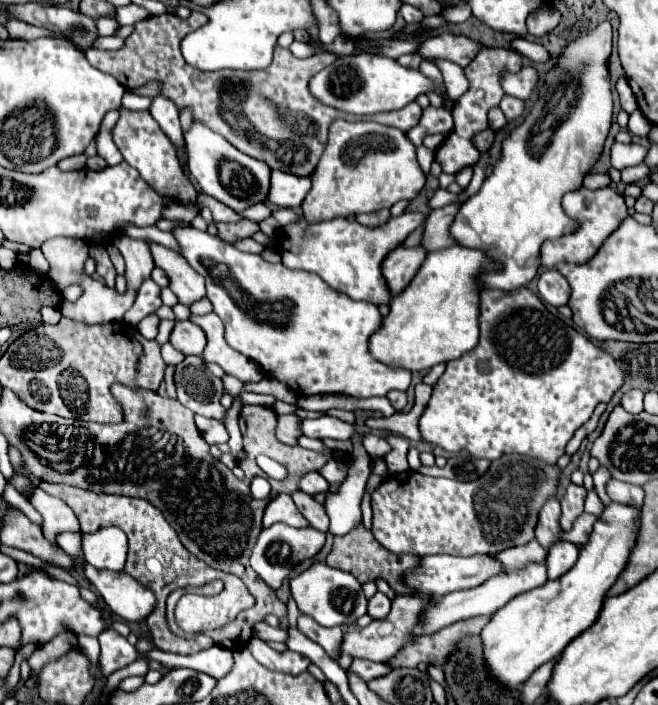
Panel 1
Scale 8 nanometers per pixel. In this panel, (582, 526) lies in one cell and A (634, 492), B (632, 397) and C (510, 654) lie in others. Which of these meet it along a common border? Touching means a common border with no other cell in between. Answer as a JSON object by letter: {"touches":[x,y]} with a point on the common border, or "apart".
{"A":"apart","B":"apart","C":{"touches":[592,530]}}

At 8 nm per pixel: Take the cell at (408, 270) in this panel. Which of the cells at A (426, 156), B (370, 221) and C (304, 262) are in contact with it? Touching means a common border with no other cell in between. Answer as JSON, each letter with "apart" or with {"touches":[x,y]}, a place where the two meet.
{"A":"apart","B":"apart","C":{"touches":[382,273]}}

